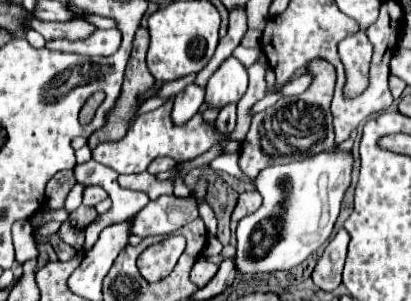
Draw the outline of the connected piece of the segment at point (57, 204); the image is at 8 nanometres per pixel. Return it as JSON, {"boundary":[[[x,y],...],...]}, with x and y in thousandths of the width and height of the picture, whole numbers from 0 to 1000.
{"boundary":[[[175,568],[136,575],[112,621],[112,688],[117,694],[151,694],[161,648],[180,621],[180,608],[185,608],[185,595],[180,595]]]}

